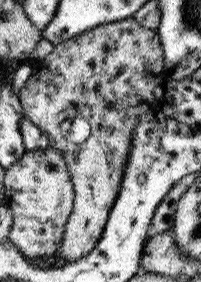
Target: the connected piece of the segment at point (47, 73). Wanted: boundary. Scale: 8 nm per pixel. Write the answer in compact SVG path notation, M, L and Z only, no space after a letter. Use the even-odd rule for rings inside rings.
M134 18L102 24L74 38L54 44L52 52L41 62L37 61L19 93L26 117L48 136L50 147L64 153L66 166L72 177L75 200L59 248L66 263L80 260L90 254L98 244L110 211L120 194L123 170L130 154L131 139L134 138L138 118L146 117L150 111L159 111L158 102L154 99L154 88L160 88L165 83L162 52L163 46L157 29L144 28ZM75 117L85 119L92 127L90 137L78 144L67 142L60 129L64 120Z

